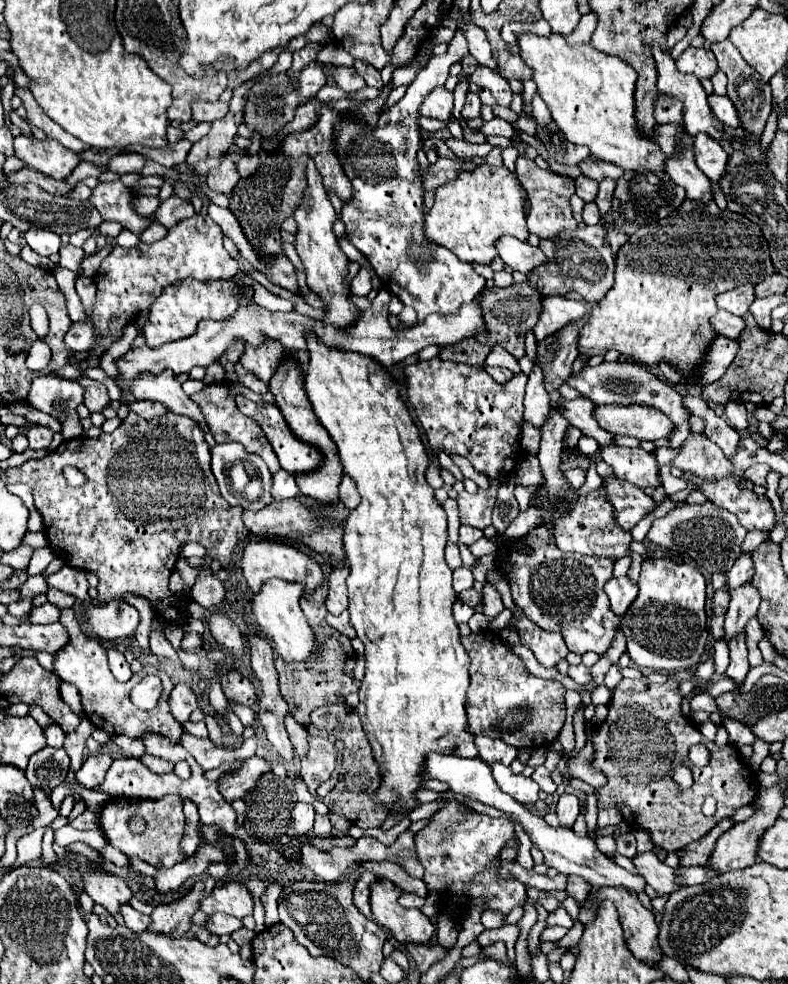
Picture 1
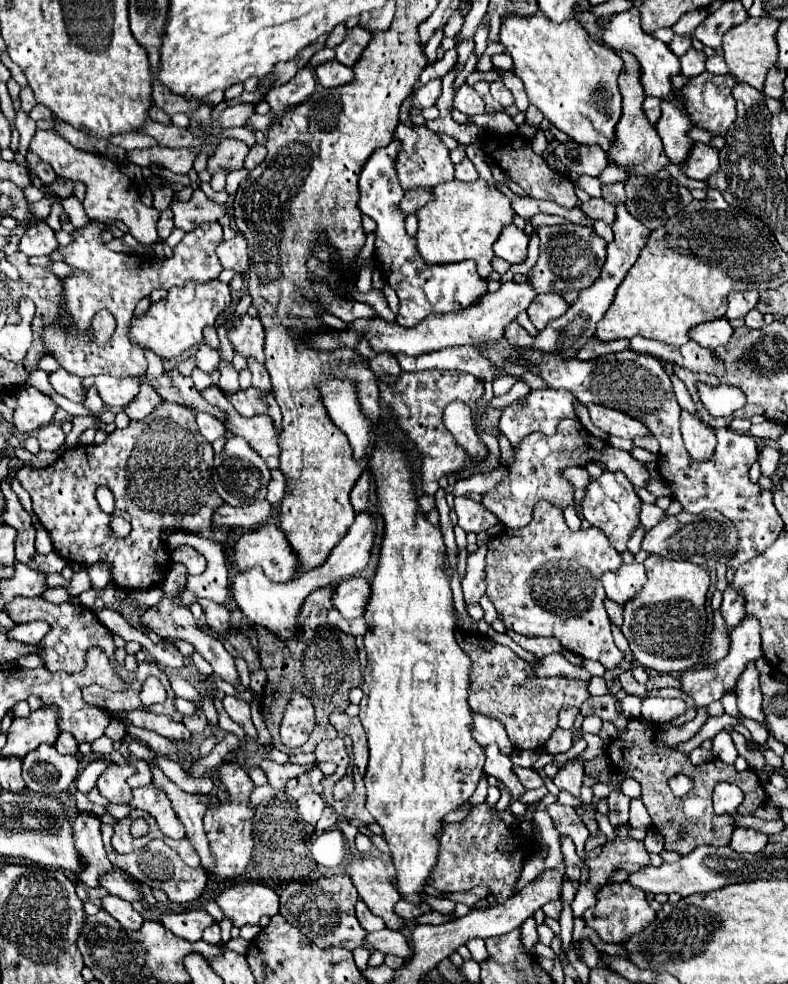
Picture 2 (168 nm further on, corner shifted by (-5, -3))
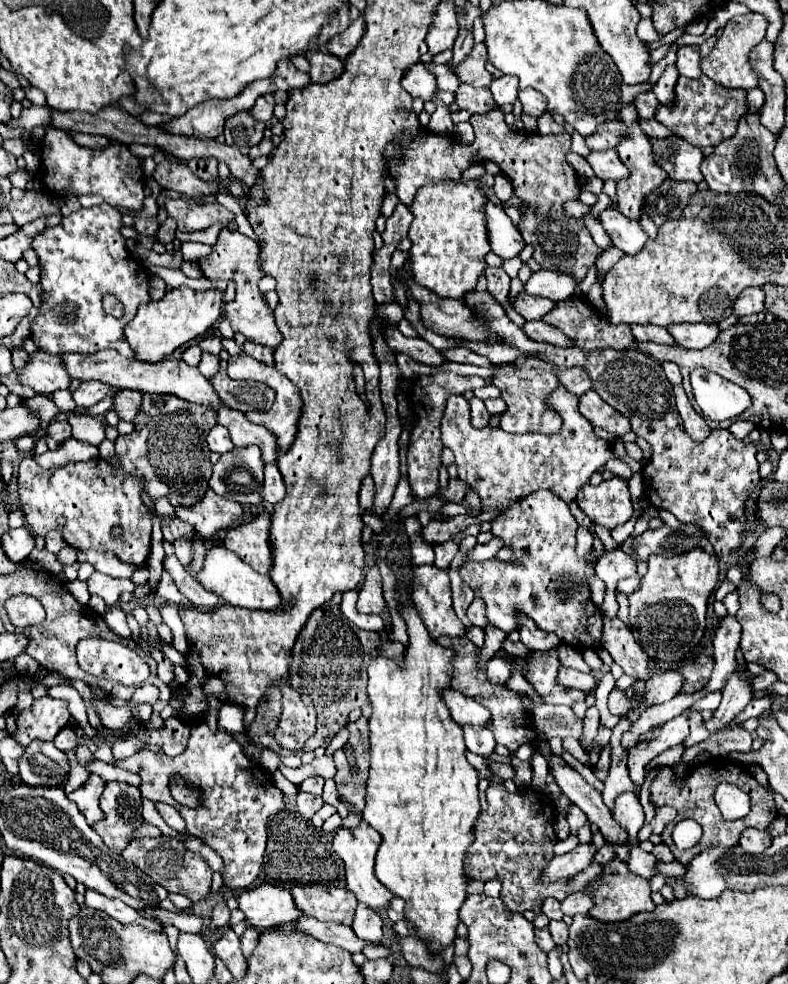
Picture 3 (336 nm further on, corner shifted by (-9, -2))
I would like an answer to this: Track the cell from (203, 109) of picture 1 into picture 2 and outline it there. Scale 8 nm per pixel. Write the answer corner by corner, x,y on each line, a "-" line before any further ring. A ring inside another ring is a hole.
236,104
236,106
228,106
220,116
218,122
220,126
226,128
234,128
234,126
244,126
246,120
254,114
254,106
252,104

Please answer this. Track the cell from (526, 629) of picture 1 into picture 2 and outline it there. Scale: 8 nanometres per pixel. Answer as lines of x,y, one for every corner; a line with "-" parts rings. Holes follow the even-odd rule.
508,630
506,632
518,646
522,646
524,650
536,654
538,658
544,658
548,654
554,654
554,652
562,652
562,644
556,640
556,638
528,638
528,636
522,636
514,630

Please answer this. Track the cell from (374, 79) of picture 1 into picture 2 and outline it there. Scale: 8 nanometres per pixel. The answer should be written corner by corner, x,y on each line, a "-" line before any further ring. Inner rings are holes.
350,28
350,30
346,32
344,42
336,48
336,60
342,62
344,66
352,68
352,66
360,60
360,56
362,56
362,52
366,50
370,38
372,38
370,32
362,30
362,28

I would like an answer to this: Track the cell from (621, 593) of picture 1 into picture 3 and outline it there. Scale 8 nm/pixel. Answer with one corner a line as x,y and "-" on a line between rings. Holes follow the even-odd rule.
616,547
614,551
604,551
604,555
596,561
594,571
606,583
606,601
612,601
616,583
636,575
636,561
624,553
622,547

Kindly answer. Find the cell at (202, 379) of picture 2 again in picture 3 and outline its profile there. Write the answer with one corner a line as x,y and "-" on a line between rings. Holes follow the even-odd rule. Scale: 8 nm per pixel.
202,353
202,361
200,361
198,369
206,379
210,379
220,369
220,357
212,355
212,353

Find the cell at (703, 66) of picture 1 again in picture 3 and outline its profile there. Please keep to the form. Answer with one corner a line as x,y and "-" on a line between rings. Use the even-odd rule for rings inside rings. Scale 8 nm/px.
684,45
678,49
678,59
676,59
676,67
680,71
680,75
688,77
688,79
696,79
700,77
700,69
698,69
698,61
700,61
700,51
698,45

